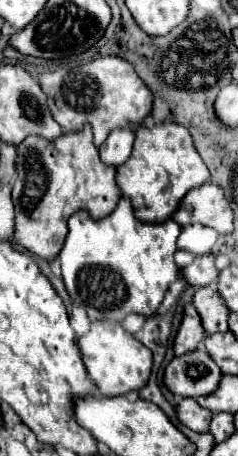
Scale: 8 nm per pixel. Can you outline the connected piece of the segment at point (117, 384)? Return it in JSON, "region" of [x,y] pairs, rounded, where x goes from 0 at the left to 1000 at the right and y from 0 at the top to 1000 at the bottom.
{"region":[[[382,704],[374,730],[324,743],[324,761],[340,765],[340,787],[357,796],[366,822],[391,831],[424,866],[483,871],[542,857],[584,857],[634,822],[634,770],[550,730],[534,730],[492,704]]]}

